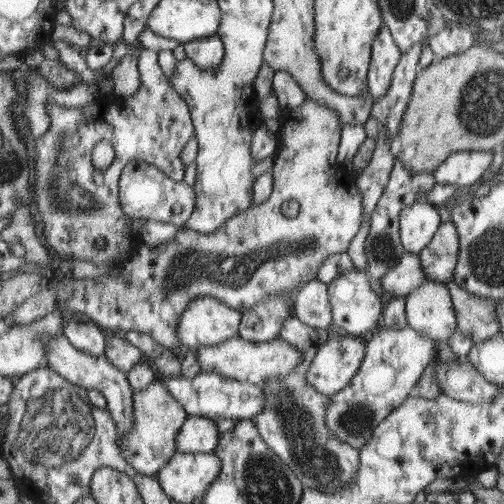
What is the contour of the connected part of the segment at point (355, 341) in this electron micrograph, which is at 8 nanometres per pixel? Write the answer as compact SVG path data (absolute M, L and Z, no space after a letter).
M346 336L342 340L330 340L319 347L317 356L312 360L308 368L308 386L316 388L316 391L324 393L329 397L335 396L342 391L355 378L359 372L360 364L367 355L368 342L362 340L360 336Z

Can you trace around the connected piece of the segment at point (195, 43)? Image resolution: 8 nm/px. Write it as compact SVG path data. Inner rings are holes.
M218 34L183 43L188 59L195 61L200 68L214 71L224 56L224 45Z

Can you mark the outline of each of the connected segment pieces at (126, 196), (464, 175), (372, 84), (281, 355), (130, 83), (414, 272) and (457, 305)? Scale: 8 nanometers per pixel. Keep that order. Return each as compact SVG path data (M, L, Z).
M134 160L123 169L120 176L120 205L123 214L130 220L140 223L154 220L169 223L174 228L187 224L195 209L196 190L183 180L175 181L154 164Z
M458 151L447 157L434 171L434 179L440 184L470 186L482 175L489 177L494 155L492 151Z
M383 25L371 47L371 68L367 75L372 100L379 101L390 91L396 66L403 56L390 29Z
M239 336L212 346L200 346L195 350L195 356L200 362L201 372L214 372L232 377L234 380L248 381L264 385L268 379L284 378L300 363L301 353L290 344L279 339L268 342L252 343L241 340Z
M138 51L122 56L122 59L112 68L114 78L114 96L134 96L140 88L140 71L138 70Z
M405 250L402 256L399 263L381 277L383 290L392 294L393 298L405 297L420 284L430 281L427 275L423 274L420 258L416 253Z
M454 280L447 282L447 290L457 318L454 333L447 339L448 346L457 358L466 358L476 344L500 333L494 311L500 299L477 297L463 290Z

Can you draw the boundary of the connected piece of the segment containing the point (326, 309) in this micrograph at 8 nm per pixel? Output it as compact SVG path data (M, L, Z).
M318 279L305 284L298 292L298 300L294 304L294 316L318 330L329 327L334 320L328 290L329 286Z

